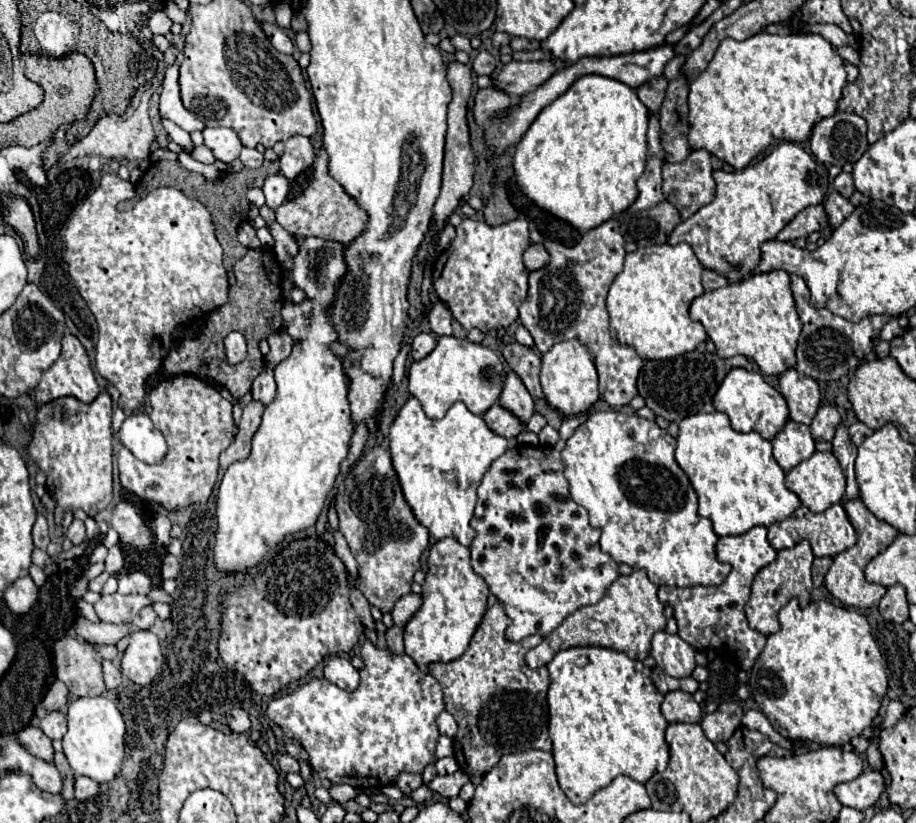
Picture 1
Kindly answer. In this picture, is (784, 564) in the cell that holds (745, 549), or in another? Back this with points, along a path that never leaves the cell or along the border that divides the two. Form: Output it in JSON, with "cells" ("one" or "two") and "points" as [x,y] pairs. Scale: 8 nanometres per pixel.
{"cells":"two","points":[[766,637],[749,626],[744,607],[749,601],[751,588],[757,572],[767,566],[767,564],[775,561],[777,551]]}

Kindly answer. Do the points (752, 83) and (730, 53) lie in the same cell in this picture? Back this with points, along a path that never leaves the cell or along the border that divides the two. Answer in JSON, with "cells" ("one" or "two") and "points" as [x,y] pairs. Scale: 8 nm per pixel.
{"cells":"one","points":[[731,64]]}

